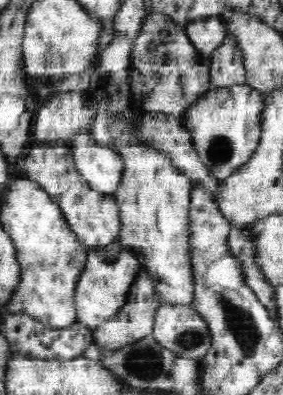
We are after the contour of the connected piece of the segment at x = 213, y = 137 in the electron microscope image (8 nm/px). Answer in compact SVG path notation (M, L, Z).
M245 83L222 88L211 86L200 98L193 101L193 105L183 111L183 126L190 131L199 159L220 182L233 175L257 149L261 137L263 109L261 92Z

